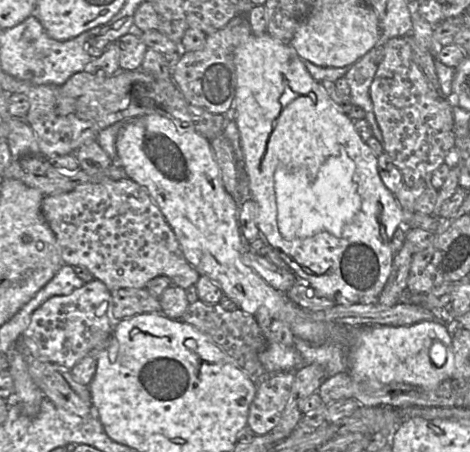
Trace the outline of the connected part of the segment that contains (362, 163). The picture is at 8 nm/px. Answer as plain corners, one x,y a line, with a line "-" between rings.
268,33
251,34
235,50
236,91
230,117
236,122
245,160
249,196
256,203
256,224
261,236
288,264
291,271
303,282
337,304
376,303
390,277
395,253
392,239
399,227
406,228
406,213
395,195
384,185
378,172
377,156
357,133
354,121
341,111
328,96
326,90
308,72
296,50

